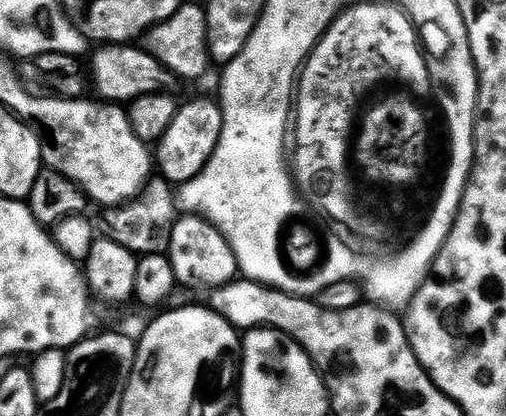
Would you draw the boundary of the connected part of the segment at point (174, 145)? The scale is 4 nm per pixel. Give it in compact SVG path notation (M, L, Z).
M214 98L212 99L195 99L192 103L184 102L180 106L177 117L173 117L173 125L169 125L169 133L165 133L165 137L159 139L157 171L167 183L182 185L190 179L196 179L213 157L223 132L223 108Z

